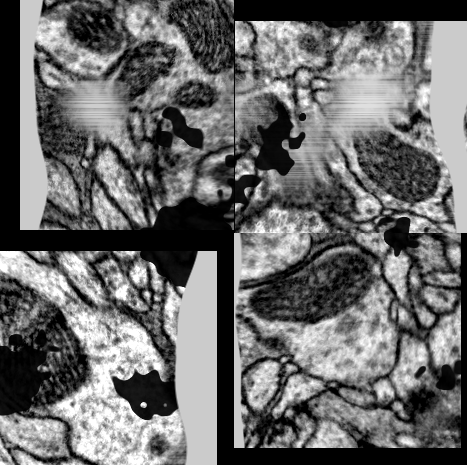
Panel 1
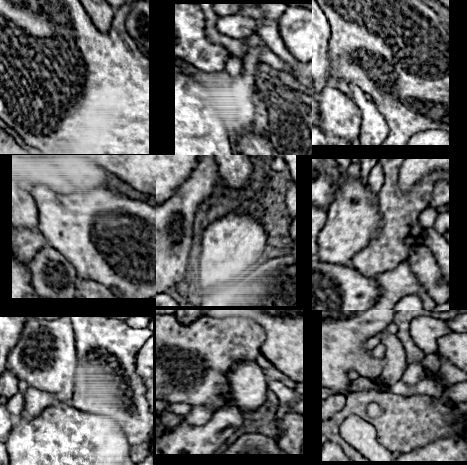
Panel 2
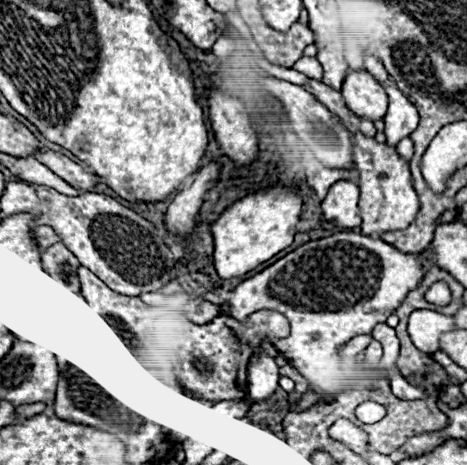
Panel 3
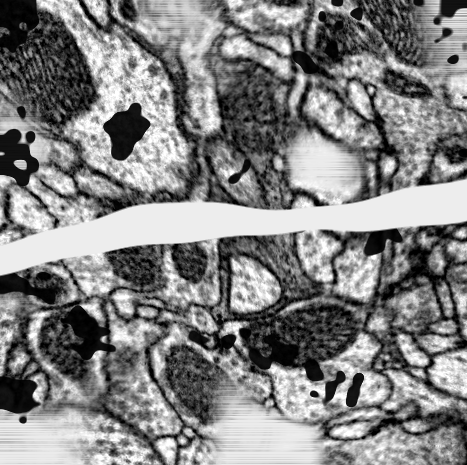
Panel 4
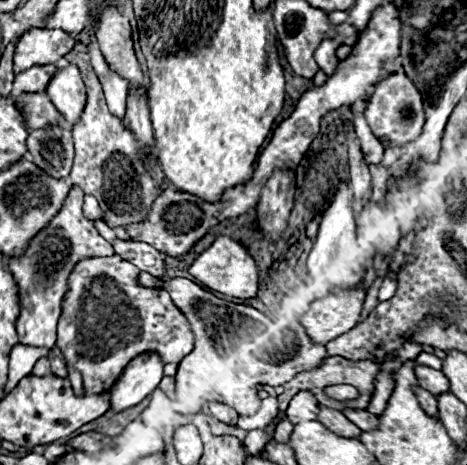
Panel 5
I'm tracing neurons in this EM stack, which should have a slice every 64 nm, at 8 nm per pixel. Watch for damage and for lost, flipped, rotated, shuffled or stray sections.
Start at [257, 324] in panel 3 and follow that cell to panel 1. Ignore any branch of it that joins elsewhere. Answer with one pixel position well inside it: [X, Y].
[408, 174]

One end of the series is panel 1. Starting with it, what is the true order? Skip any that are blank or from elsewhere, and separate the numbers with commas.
1, 4, 5, 2, 3

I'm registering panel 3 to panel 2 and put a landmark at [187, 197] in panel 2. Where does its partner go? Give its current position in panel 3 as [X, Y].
[198, 196]

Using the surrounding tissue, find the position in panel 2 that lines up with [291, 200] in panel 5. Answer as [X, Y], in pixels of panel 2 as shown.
[251, 163]

